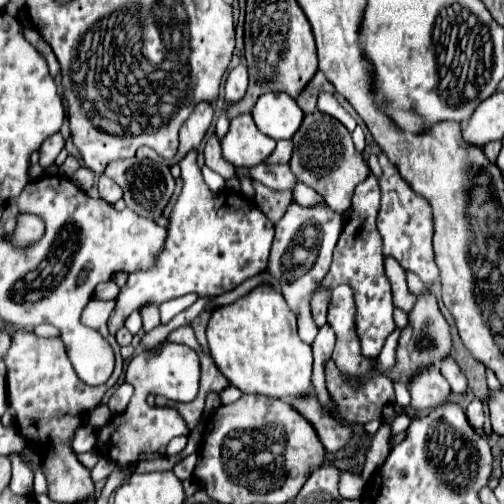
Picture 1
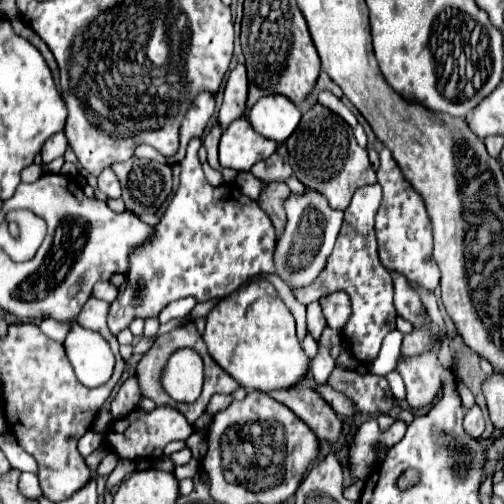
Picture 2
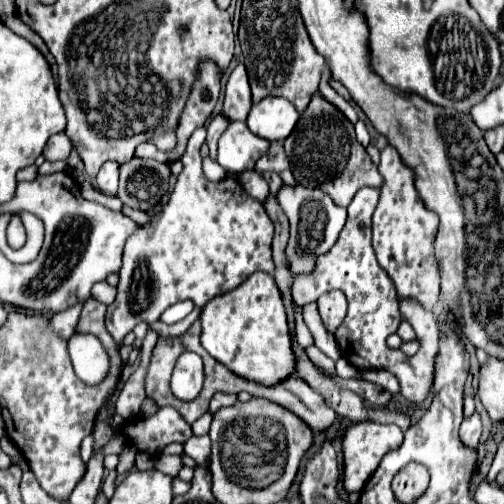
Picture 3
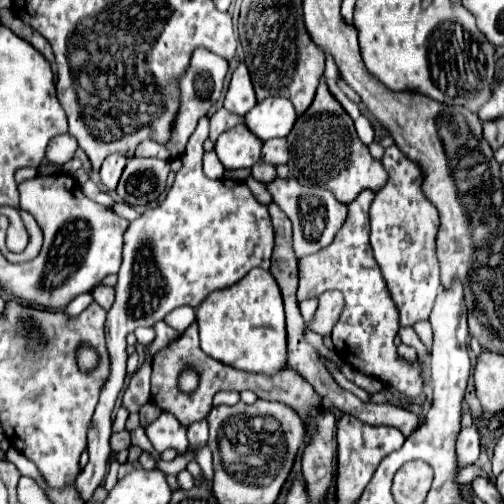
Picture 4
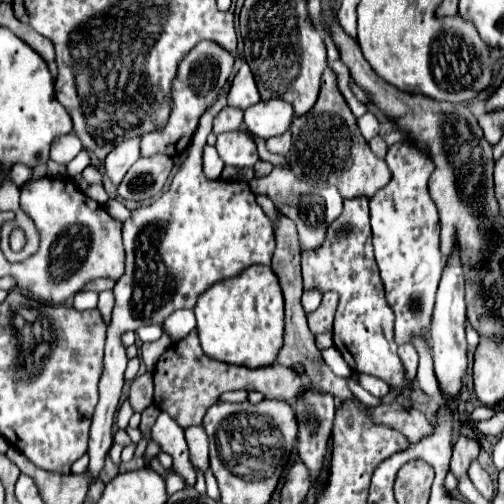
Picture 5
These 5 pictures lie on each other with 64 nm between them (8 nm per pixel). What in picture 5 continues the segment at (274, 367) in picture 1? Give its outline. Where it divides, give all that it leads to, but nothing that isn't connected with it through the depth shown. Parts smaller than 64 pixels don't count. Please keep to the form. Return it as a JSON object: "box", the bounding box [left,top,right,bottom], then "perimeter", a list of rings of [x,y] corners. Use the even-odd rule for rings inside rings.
{"box":[194,266,284,368],"perimeter":[[[270,266],[246,268],[232,280],[220,280],[200,294],[194,306],[198,338],[206,356],[246,368],[270,366],[284,338],[284,298]]]}

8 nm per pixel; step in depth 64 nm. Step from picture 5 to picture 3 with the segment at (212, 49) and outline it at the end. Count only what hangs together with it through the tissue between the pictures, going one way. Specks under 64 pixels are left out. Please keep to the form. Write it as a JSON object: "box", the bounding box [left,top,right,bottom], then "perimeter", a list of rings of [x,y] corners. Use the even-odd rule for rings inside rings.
{"box":[136,60,222,164],"perimeter":[[[200,60],[196,84],[192,84],[192,92],[186,100],[186,106],[184,106],[184,112],[180,116],[180,124],[176,130],[176,138],[178,138],[176,148],[172,152],[160,152],[152,142],[142,142],[136,148],[136,156],[152,158],[152,160],[166,162],[166,164],[180,160],[186,150],[186,142],[188,142],[190,134],[198,126],[206,124],[206,120],[210,118],[210,114],[216,106],[216,100],[220,96],[220,78],[222,78],[222,72],[220,72],[220,68],[216,68],[216,64],[212,60]]]}

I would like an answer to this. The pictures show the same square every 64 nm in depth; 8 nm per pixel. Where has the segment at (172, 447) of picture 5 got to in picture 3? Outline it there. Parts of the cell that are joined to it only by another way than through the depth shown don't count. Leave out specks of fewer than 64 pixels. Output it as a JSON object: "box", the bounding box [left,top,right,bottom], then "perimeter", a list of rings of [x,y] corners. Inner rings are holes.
{"box":[122,408,192,456],"perimeter":[[[160,408],[150,418],[136,418],[126,422],[122,432],[132,444],[138,444],[142,452],[152,456],[158,456],[168,444],[184,444],[192,436],[190,424],[186,424],[186,420],[174,408]]]}

